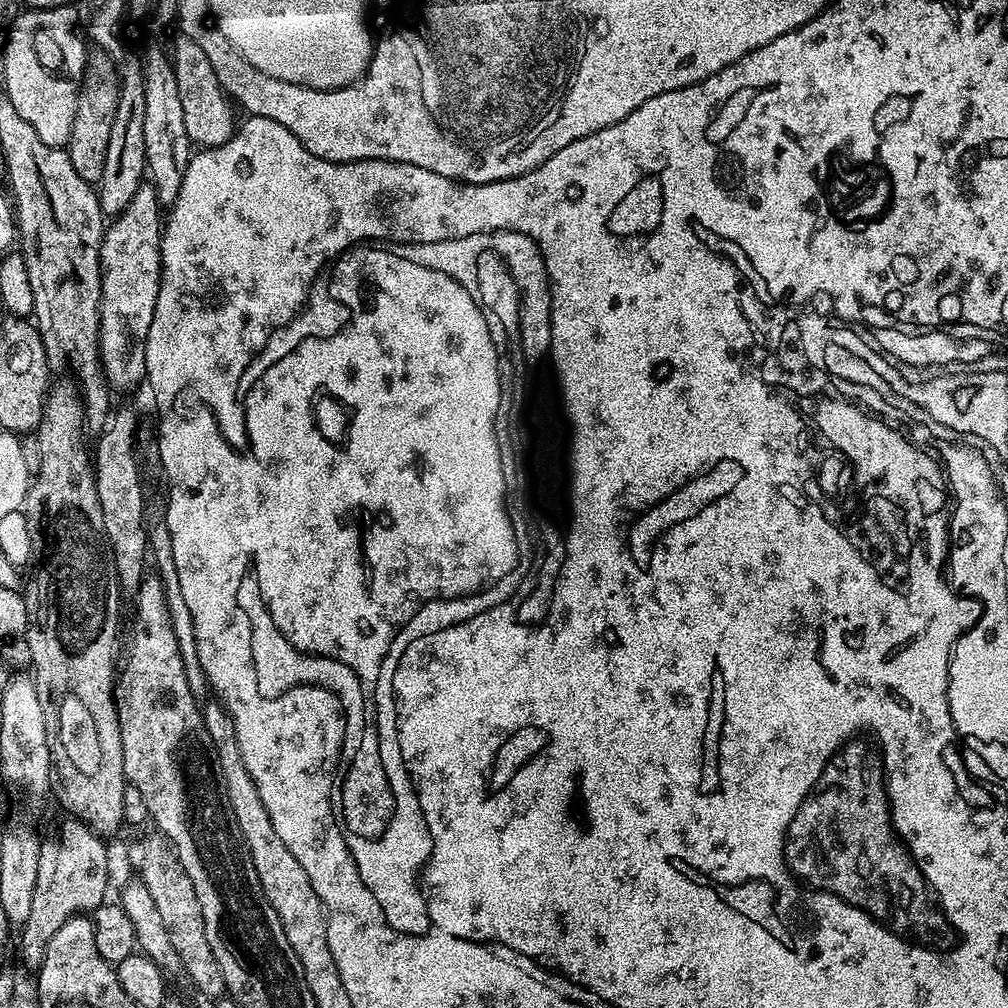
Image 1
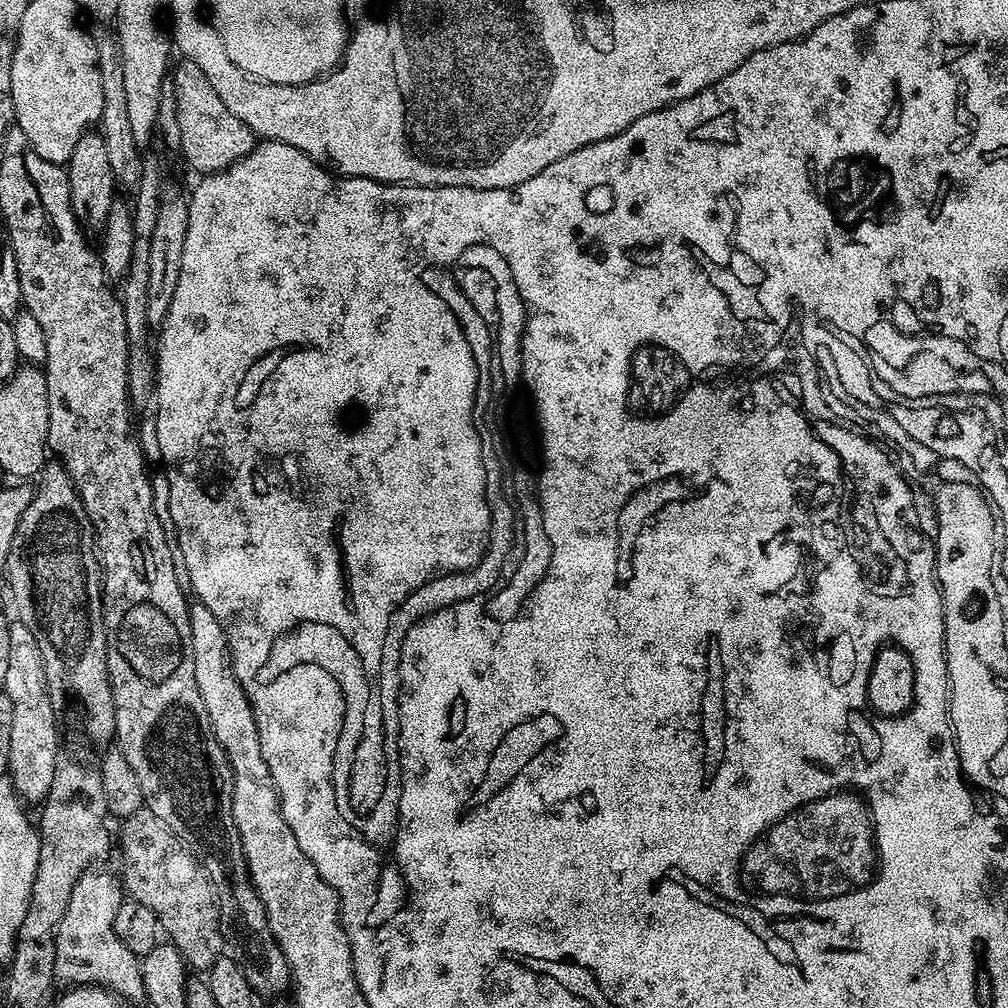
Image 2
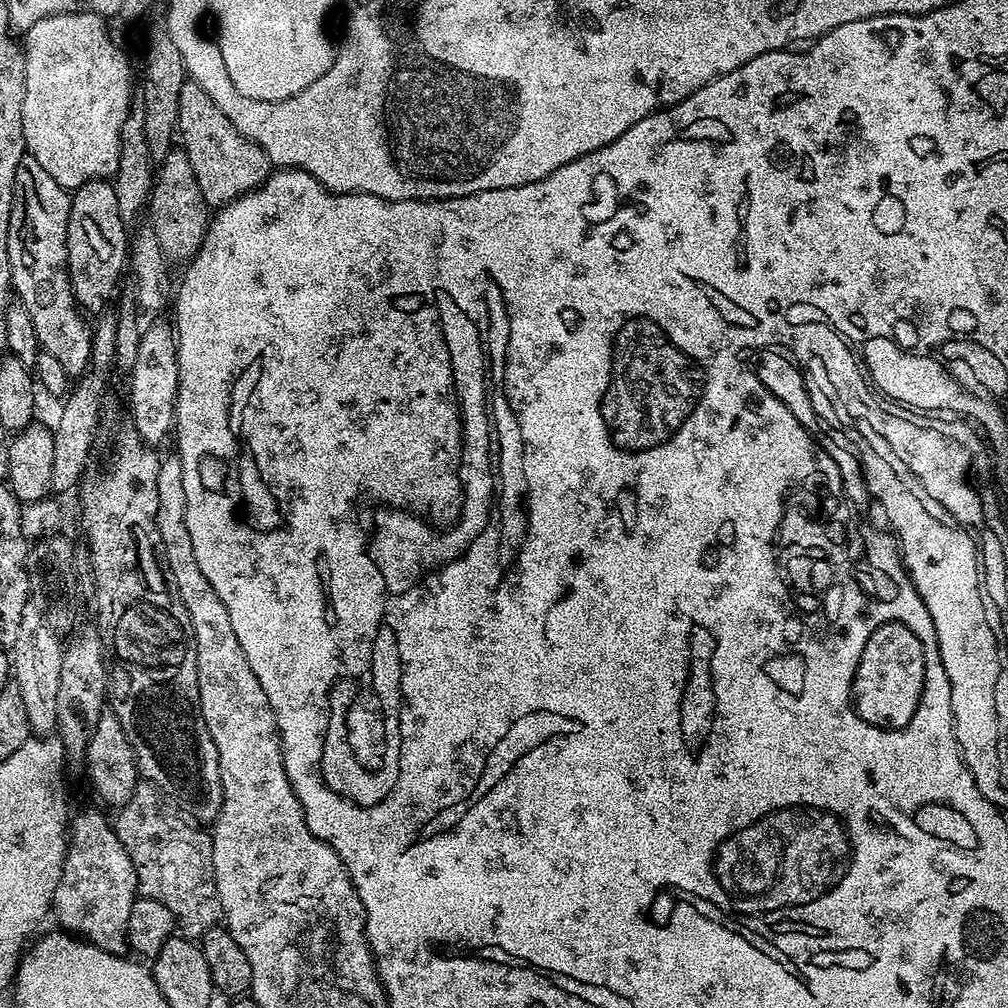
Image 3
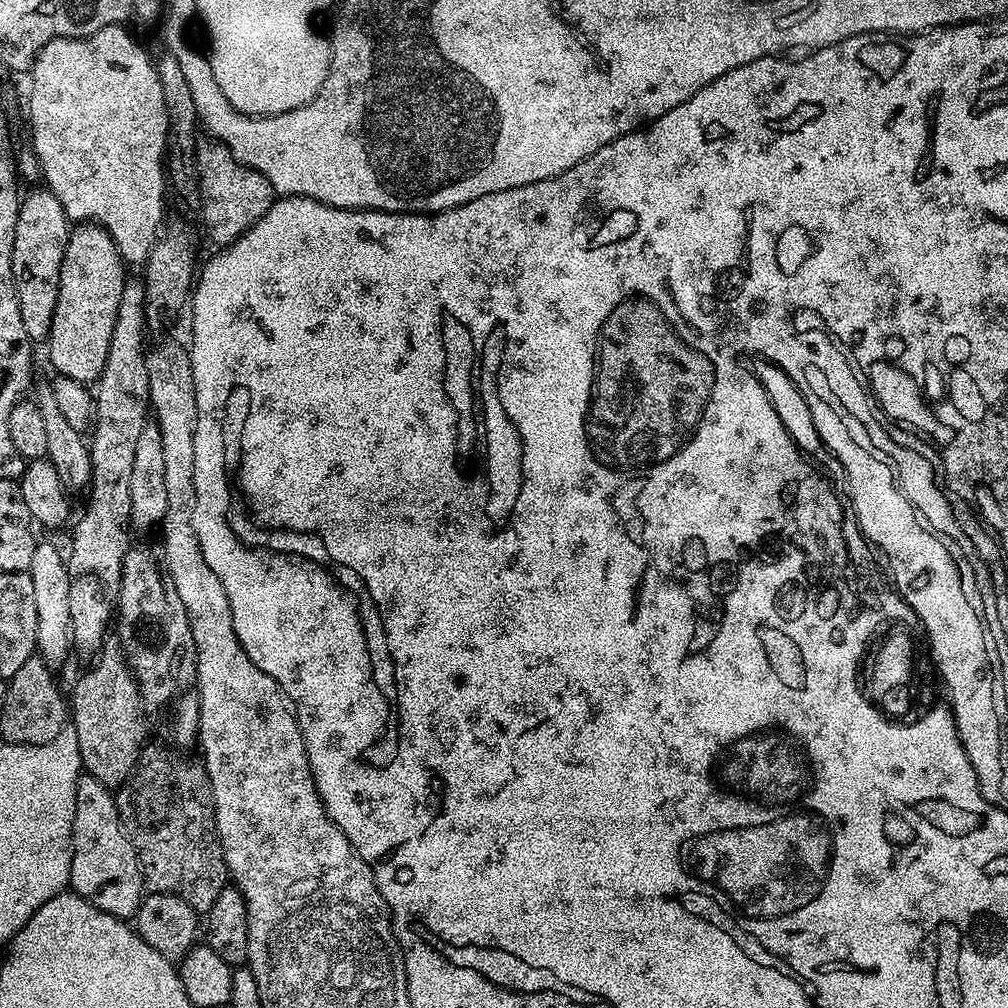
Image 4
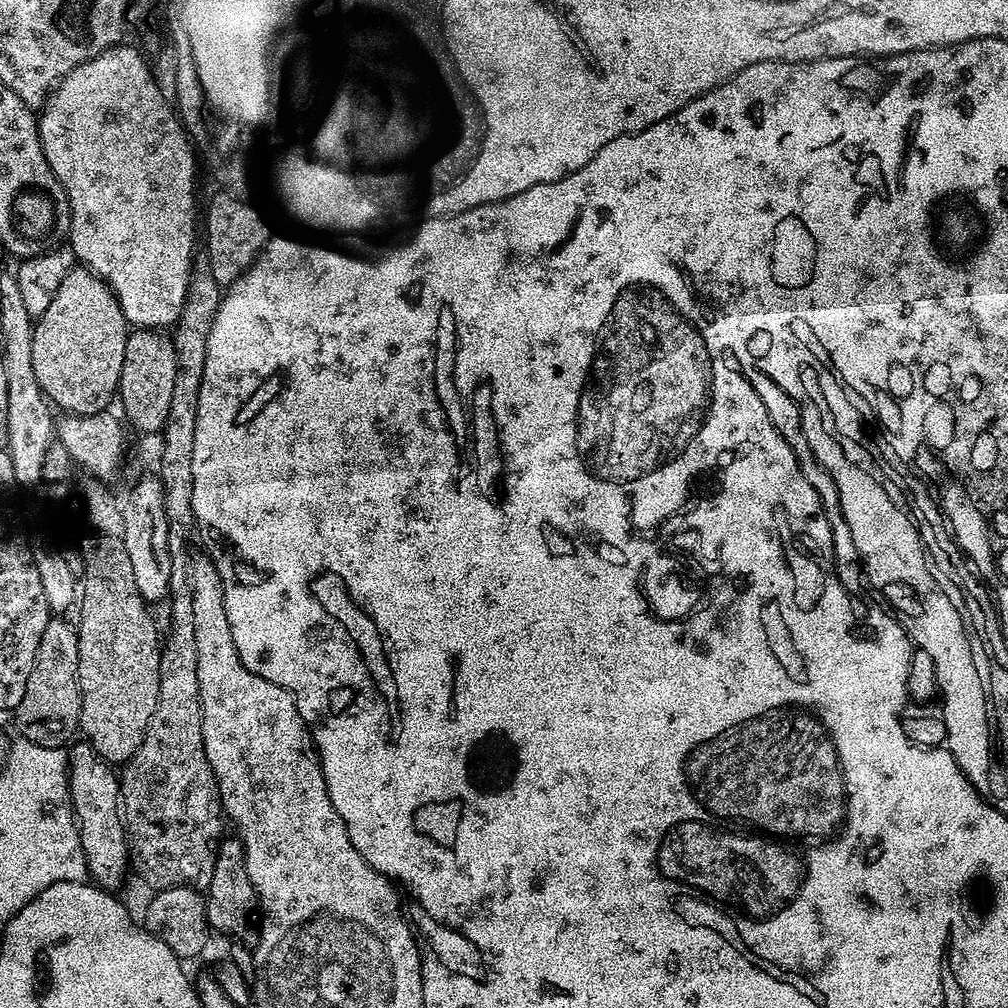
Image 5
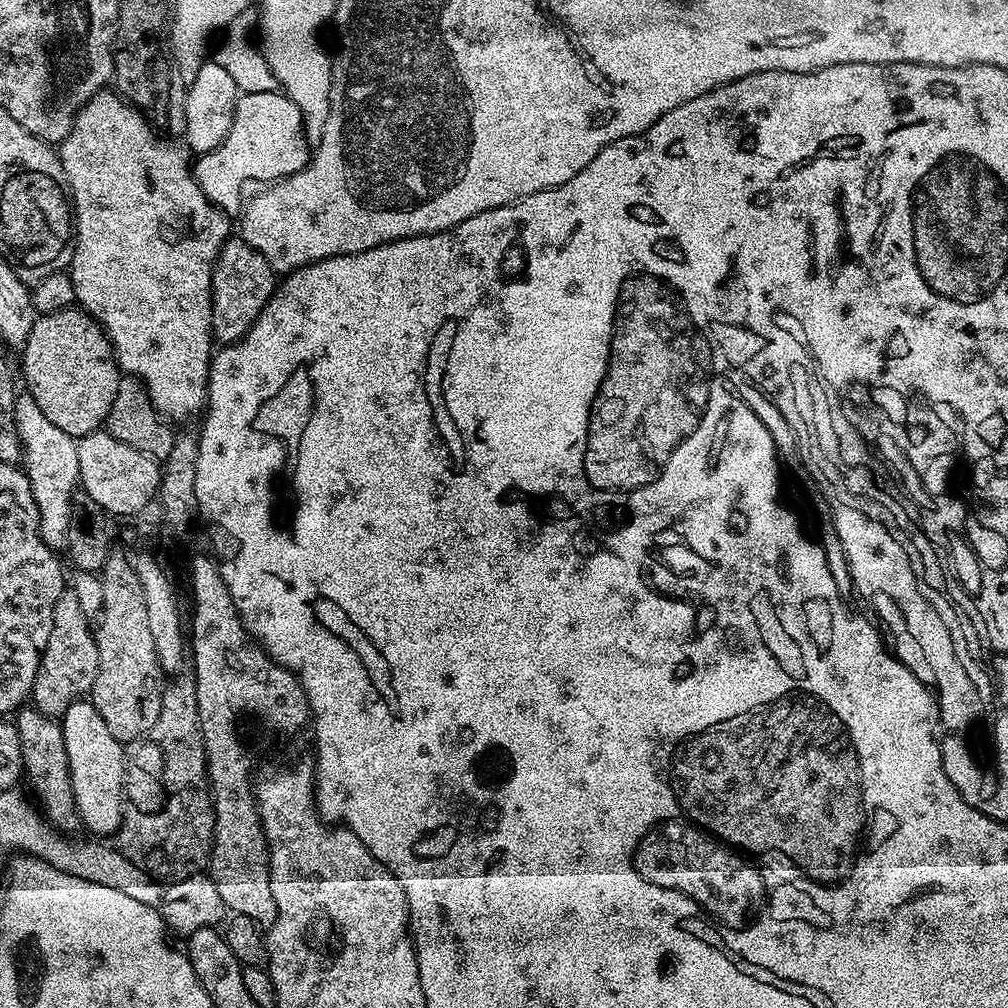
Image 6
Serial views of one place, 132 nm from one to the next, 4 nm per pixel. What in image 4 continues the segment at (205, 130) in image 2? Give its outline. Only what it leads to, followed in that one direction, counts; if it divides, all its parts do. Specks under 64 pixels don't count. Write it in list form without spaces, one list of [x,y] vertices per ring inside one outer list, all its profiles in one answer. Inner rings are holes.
[[[204,138],[197,143],[196,171],[200,178],[198,211],[204,215],[208,236],[216,246],[233,244],[246,229],[253,228],[278,196],[266,177],[234,159],[228,147],[215,138]]]

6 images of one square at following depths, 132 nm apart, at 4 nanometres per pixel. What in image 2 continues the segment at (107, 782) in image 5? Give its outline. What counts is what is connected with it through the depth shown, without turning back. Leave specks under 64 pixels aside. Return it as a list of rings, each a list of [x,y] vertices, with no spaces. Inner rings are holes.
[[[89,870],[87,872],[83,872],[80,877],[78,878],[78,882],[74,886],[74,892],[70,894],[70,904],[66,906],[66,914],[62,914],[62,922],[58,922],[58,930],[56,931],[56,949],[54,950],[54,974],[56,975],[56,980],[59,981],[59,983],[64,983],[64,986],[95,986],[97,988],[106,988],[110,992],[115,992],[117,997],[119,999],[125,1001],[125,1002],[131,1002],[131,1000],[138,1000],[138,1002],[144,1000],[144,987],[142,986],[142,970],[140,969],[140,961],[141,957],[135,956],[133,952],[130,950],[126,950],[126,942],[122,942],[122,938],[118,938],[118,934],[114,930],[114,914],[118,914],[118,906],[120,905],[120,901],[122,899],[122,884],[119,879],[116,880],[114,877],[111,876],[108,872],[96,872],[97,870]]]

